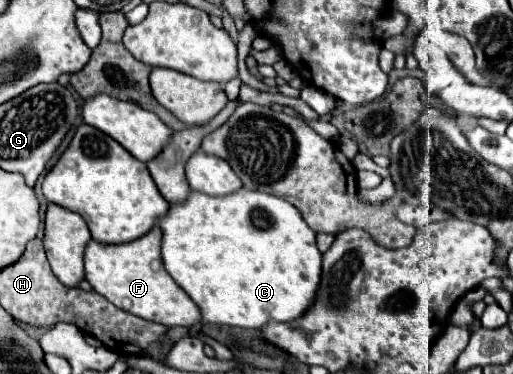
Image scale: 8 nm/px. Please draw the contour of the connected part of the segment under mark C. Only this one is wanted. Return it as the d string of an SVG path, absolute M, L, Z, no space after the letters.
M242 188L236 194L230 194L228 198L212 198L212 196L206 196L200 192L190 192L188 200L182 204L172 204L168 214L158 224L164 232L164 236L162 236L164 268L174 278L174 282L200 306L204 322L260 330L268 322L294 322L294 320L302 318L314 306L314 300L316 300L316 294L320 288L320 280L322 280L322 252L316 246L316 232L308 228L308 224L300 216L300 212L296 208L292 208L286 200L280 200L280 198L266 194L266 192L252 192L248 188Z

